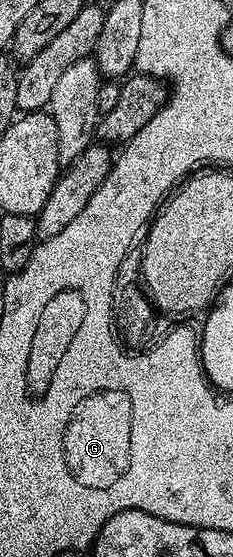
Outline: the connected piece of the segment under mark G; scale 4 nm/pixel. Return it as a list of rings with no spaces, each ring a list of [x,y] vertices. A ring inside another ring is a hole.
[[[102,385],[82,395],[65,419],[61,433],[62,463],[65,474],[82,489],[107,488],[132,467],[136,448],[131,441],[131,400],[123,388]]]

